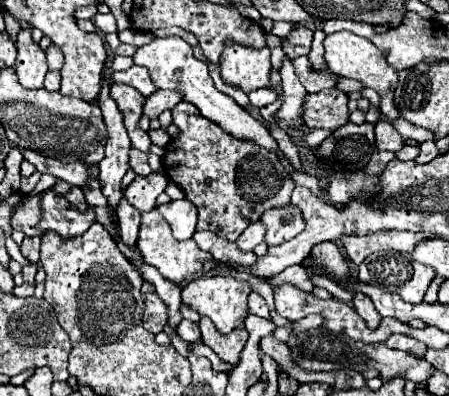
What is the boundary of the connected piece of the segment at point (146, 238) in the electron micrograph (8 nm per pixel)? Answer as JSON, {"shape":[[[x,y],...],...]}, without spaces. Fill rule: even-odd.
{"shape":[[[156,209],[154,211],[148,211],[148,213],[142,213],[142,225],[140,225],[140,235],[138,235],[136,247],[138,247],[138,251],[142,253],[142,259],[148,265],[156,267],[166,279],[170,279],[174,283],[180,283],[180,279],[188,277],[188,273],[198,273],[200,271],[200,265],[204,263],[204,259],[212,257],[210,253],[200,251],[194,239],[176,241],[172,237],[170,225],[166,223],[166,219]]]}

